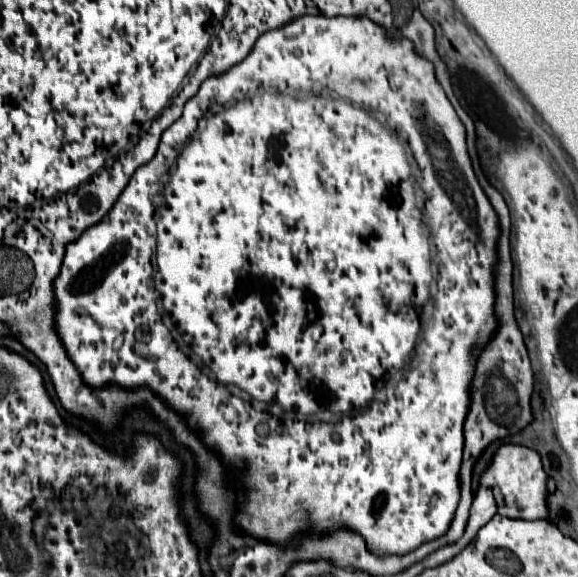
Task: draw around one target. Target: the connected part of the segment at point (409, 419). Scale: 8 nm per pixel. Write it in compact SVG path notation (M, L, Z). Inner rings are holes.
M301 16L301 18L293 20L291 24L279 28L279 30L269 30L269 32L265 32L265 34L257 40L257 44L255 44L255 48L251 50L251 54L249 54L241 64L233 66L233 68L231 68L229 72L225 72L223 76L209 78L207 82L203 82L201 90L185 104L183 116L181 116L169 130L164 131L163 138L161 138L159 144L161 144L161 142L173 142L173 138L169 138L169 134L177 134L177 138L181 138L181 144L185 144L185 142L191 138L191 140L181 148L179 158L173 158L173 162L165 162L165 158L153 158L149 164L145 164L145 170L141 170L141 174L145 174L145 190L133 190L133 186L127 186L127 188L123 190L123 194L119 196L119 200L115 202L113 210L111 210L99 224L95 224L95 226L91 226L89 230L85 230L85 232L81 234L81 238L75 240L73 244L69 244L67 250L65 250L65 262L63 262L63 266L61 266L61 274L59 274L57 280L55 280L55 294L57 294L57 302L59 302L59 304L57 304L57 316L55 316L55 328L57 328L61 340L63 340L65 348L67 348L69 358L73 360L75 368L81 372L83 380L85 380L89 386L101 386L101 384L105 384L105 382L117 382L117 384L121 384L121 386L129 386L131 378L135 378L133 386L149 384L151 390L155 390L171 408L175 408L177 412L185 414L187 420L189 420L189 426L191 426L193 430L201 430L201 436L203 436L205 444L211 446L211 448L217 448L217 452L219 452L219 456L225 460L225 464L229 464L229 466L241 470L241 482L239 482L241 498L239 498L239 504L237 504L237 526L239 526L243 532L247 532L247 534L251 534L251 536L255 536L255 538L265 538L265 540L271 540L271 542L277 542L277 544L285 544L285 542L289 542L289 540L293 538L293 534L299 536L305 528L313 528L313 530L317 530L317 532L335 530L335 528L351 528L351 530L359 532L359 534L365 538L369 550L373 550L375 554L405 554L405 552L415 550L419 544L423 544L423 542L427 542L427 540L433 540L433 538L445 534L447 528L449 528L449 524L451 524L451 520L453 520L455 506L457 506L457 502L459 502L459 466L461 466L461 450L463 450L463 426L461 426L461 424L463 424L463 418L465 418L467 408L469 408L469 382L471 382L471 378L473 378L473 360L475 360L473 346L475 346L475 342L477 342L479 346L485 344L487 338L489 338L489 334L495 330L495 324L497 324L495 318L493 318L493 264L495 264L495 258L497 258L497 254L495 254L495 242L497 242L497 236L499 236L499 224L497 224L495 210L491 208L487 196L483 194L481 186L479 186L477 180L475 180L475 174L473 174L473 168L471 168L471 160L469 160L469 154L467 154L467 146L465 146L465 128L463 128L461 120L457 118L457 114L455 114L451 102L447 100L443 88L441 88L439 82L435 80L433 64L427 62L425 58L421 58L421 56L413 50L413 44L411 44L411 42L405 42L405 40L393 42L393 40L385 38L385 32L383 32L377 24L373 24L371 20L367 20L367 18ZM269 88L275 88L275 90L281 90L281 92L283 92L283 90L289 90L289 92L295 92L295 94L315 94L315 96L299 98L299 96L281 94L281 92L275 92L275 90L269 90ZM257 90L269 90L269 92L263 92L261 96L255 96L255 98L253 98L253 94L255 94ZM333 90L347 90L347 98L343 98L343 100L331 100L329 96L321 96L321 94L329 94L329 92L333 92ZM213 104L217 104L217 106L229 106L229 104L233 104L233 106L225 108L225 110L223 110L221 114L217 114L217 116L211 116L209 122L207 122L207 128L201 130L201 132L197 132L199 120L203 118L205 110L207 110L209 106L213 106ZM373 110L383 118L383 124L377 122L371 114L367 114L367 112L373 112ZM391 130L399 136L401 134L407 135L407 143L409 144L409 148L411 148L411 156L413 156L413 160L415 160L415 164L417 164L417 168L419 168L419 190L423 192L423 198L421 198L423 213L420 208L417 208L417 204L415 204L415 184L413 184L413 178L411 178L413 172L411 172L411 162L409 162L409 158L405 156L405 146L403 146L403 142L401 142ZM169 166L175 166L175 174L171 174L171 180L169 180L169 184L167 184L165 190L163 190L165 206L161 206L161 220L157 222L157 242L153 242L153 222L155 222L155 214L153 214L153 206L149 206L149 202L153 202L153 194L161 194L161 178L165 178L165 170L169 170ZM423 222L425 222L425 226L429 228L429 234L425 234ZM429 236L431 236L431 240L433 240L433 244L435 244L435 248L437 248L437 264L435 264L435 266L437 266L437 278L435 278L436 274L434 273L434 281L437 280L437 290L435 290L435 294L433 294L433 304L431 304L431 306L433 306L433 314L431 314L431 318L425 322L423 332L421 332L422 325L419 324L419 314L431 300L431 284L433 282L433 274L431 274L432 252ZM155 248L157 248L157 278L155 278L155 284L157 284L157 290L159 290L159 294L161 294L161 298L163 298L163 306L165 306L167 318L173 322L175 330L179 332L181 344L185 344L185 348L189 348L189 352L197 354L197 356L203 360L203 364L209 366L209 368L217 374L217 380L219 380L219 382L217 382L217 380L209 380L209 376L207 376L205 368L201 366L201 362L193 360L189 354L185 354L185 352L179 348L177 340L171 336L169 328L167 328L167 326L163 324L163 320L161 320L161 312L159 312L159 306L157 306L157 290L153 290L153 272L155 272L155 270L153 270L153 254L155 254ZM111 336L117 338L117 340L115 340L115 342L105 342L105 338L111 338ZM221 382L235 384L235 386L239 386L241 390L249 392L249 394L251 394L253 398L257 398L257 400L271 402L271 404L281 404L283 408L293 410L293 412L299 412L299 414L309 414L309 416L311 416L311 414L315 414L315 412L329 410L329 412L333 412L333 414L337 414L337 416L331 418L331 420L321 420L319 416L313 416L311 420L291 420L291 422L283 422L283 420L275 418L275 416L269 414L269 412L259 412L259 410L255 410L251 404L243 404L243 400L241 400L239 396L231 394L231 392L225 388L225 384L221 384ZM379 384L387 384L387 388L385 388L385 400L373 398ZM259 424L267 424L267 434L259 436L259 432L257 432L257 426L259 426Z

